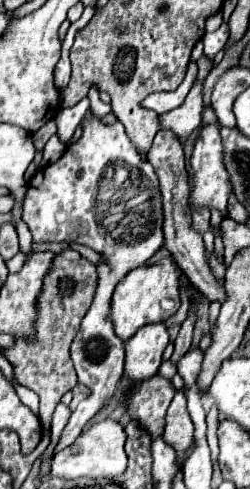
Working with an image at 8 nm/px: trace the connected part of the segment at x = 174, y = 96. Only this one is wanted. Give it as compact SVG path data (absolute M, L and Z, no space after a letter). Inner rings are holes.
M190 63L188 71L186 71L186 77L184 77L182 85L180 85L176 91L168 91L168 93L164 93L164 91L150 93L150 95L148 95L140 105L142 105L142 107L146 107L146 109L156 111L158 115L162 115L162 113L168 113L168 111L176 109L178 105L182 105L182 103L184 103L184 99L186 99L186 95L188 95L188 91L190 91L190 87L192 87L192 83L194 83L196 75L198 75L198 67L196 67L196 63Z

